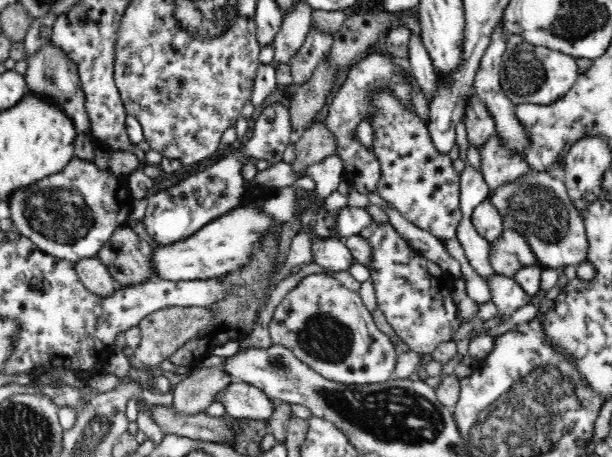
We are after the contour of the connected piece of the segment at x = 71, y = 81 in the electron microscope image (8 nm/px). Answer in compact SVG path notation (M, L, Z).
M49 39L36 52L28 55L25 60L27 62L25 73L27 89L32 89L32 91L60 103L64 107L64 111L70 115L70 119L74 121L77 134L81 132L90 133L90 115L86 110L86 91L82 87L78 69L66 51L54 44L52 39Z

